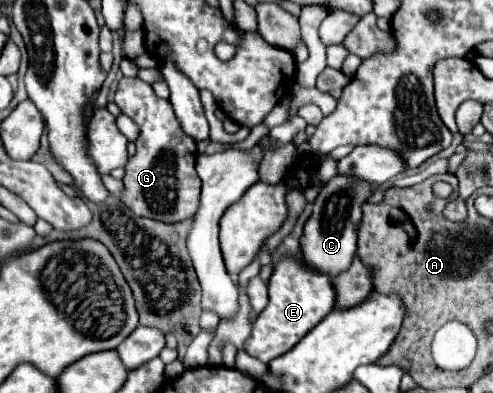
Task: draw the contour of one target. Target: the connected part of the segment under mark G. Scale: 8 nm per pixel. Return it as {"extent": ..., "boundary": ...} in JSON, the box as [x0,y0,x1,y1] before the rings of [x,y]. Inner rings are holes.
{"extent":[115,77,201,223],"boundary":[[[123,77],[119,81],[115,103],[141,129],[139,139],[135,141],[137,153],[135,157],[129,157],[125,165],[125,177],[123,177],[125,193],[121,197],[125,205],[129,205],[141,217],[155,217],[157,221],[165,223],[193,217],[193,209],[197,209],[201,193],[201,179],[197,177],[195,171],[197,145],[193,143],[191,137],[187,137],[181,131],[171,103],[157,97],[153,87],[137,77],[135,79]],[[169,197],[175,197],[171,207],[169,207]]]}

